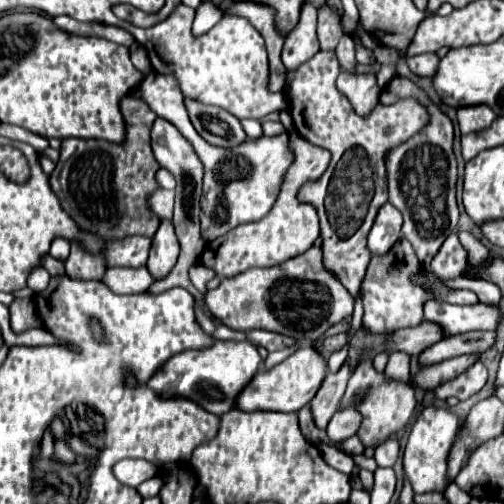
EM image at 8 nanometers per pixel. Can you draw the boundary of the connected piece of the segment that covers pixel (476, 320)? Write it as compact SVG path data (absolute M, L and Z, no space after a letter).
M427 301L425 319L443 329L443 337L453 337L467 331L495 331L499 323L499 309L483 303L461 307L451 303Z

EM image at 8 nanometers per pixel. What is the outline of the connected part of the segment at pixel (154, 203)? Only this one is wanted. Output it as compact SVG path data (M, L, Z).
M157 189L153 197L149 199L149 207L159 215L160 218L172 219L173 203L175 203L175 193L167 189Z

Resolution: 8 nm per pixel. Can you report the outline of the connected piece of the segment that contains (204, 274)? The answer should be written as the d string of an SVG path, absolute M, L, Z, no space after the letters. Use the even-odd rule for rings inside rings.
M195 263L195 265L191 265L191 269L195 269L195 271L191 271L191 281L193 281L193 285L201 291L201 293L205 293L207 289L205 289L205 283L209 281L209 279L213 279L215 277L215 273L209 269L209 267L205 267L205 265L201 265L201 263Z

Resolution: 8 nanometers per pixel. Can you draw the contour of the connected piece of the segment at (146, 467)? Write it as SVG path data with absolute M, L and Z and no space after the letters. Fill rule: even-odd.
M123 459L113 467L113 475L127 487L137 487L157 475L157 467L145 459Z

